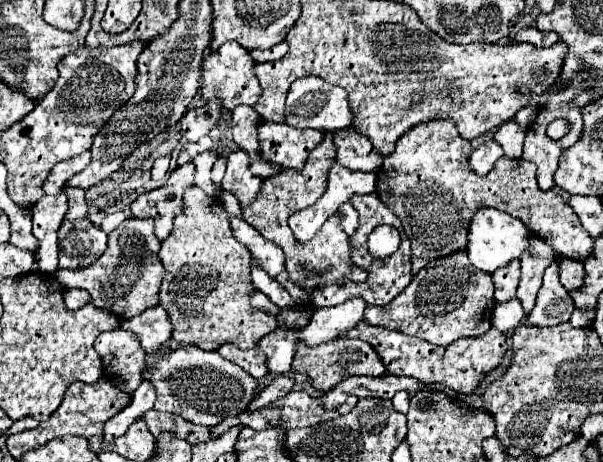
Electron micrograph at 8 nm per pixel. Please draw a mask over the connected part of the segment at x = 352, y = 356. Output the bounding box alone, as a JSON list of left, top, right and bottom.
[292,338,386,394]

